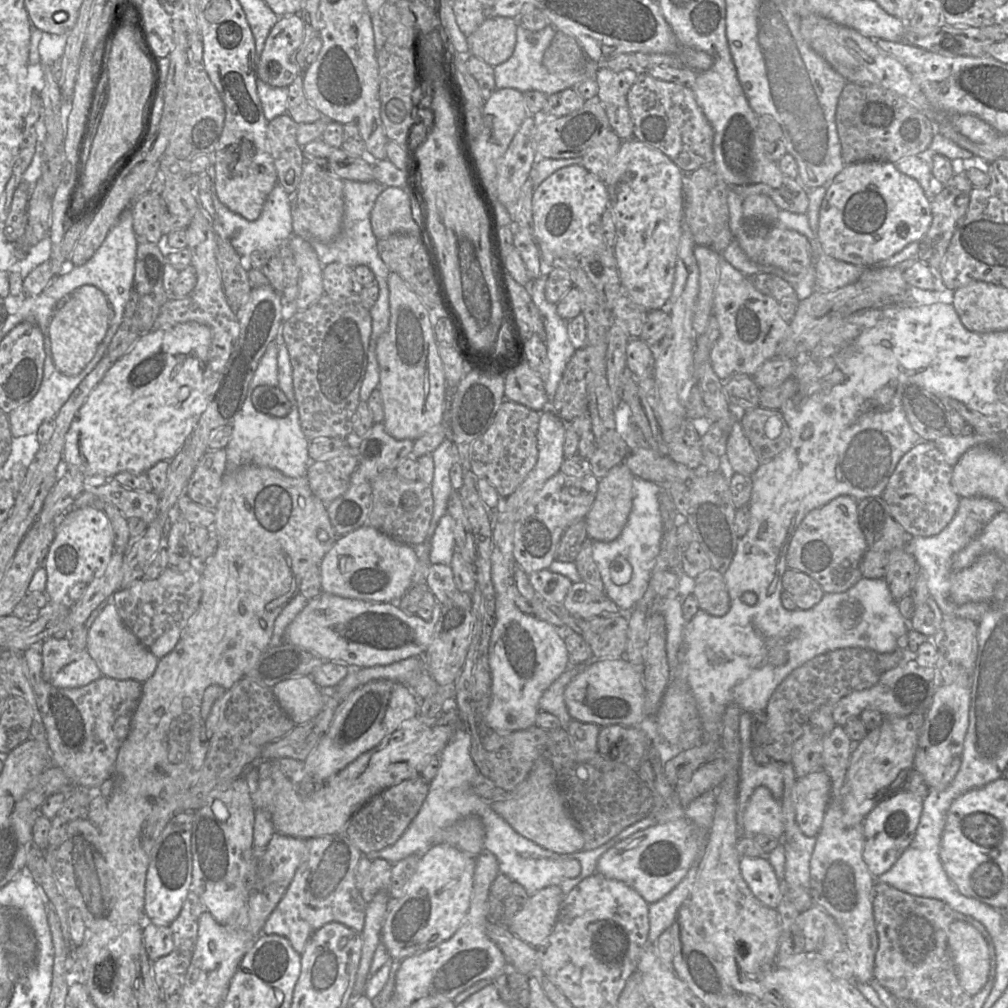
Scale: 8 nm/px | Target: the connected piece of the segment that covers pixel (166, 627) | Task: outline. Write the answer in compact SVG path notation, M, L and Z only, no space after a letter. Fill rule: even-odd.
M191 560L189 567L180 571L168 566L156 579L137 580L113 595L123 624L158 659L173 650L188 620L197 610L201 596L201 574L199 566Z

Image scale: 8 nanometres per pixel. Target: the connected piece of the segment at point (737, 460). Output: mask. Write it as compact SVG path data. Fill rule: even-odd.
M736 421L726 444L726 455L735 473L752 476L760 463L740 422Z

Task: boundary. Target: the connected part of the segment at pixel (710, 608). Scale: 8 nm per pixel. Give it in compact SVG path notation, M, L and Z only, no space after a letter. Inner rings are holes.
M709 569L694 579L692 594L697 598L699 608L713 616L723 616L730 609L730 597L724 576Z

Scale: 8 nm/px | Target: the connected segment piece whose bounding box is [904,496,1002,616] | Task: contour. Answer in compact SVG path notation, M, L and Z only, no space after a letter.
M987 497L961 498L955 516L939 534L930 537L910 537L904 546L905 550L915 557L921 574L926 578L930 597L935 600L944 616L953 615L958 607L975 605L975 602L956 605L949 599L950 577L953 573L951 558L977 536L981 529L1001 511L1000 504Z

